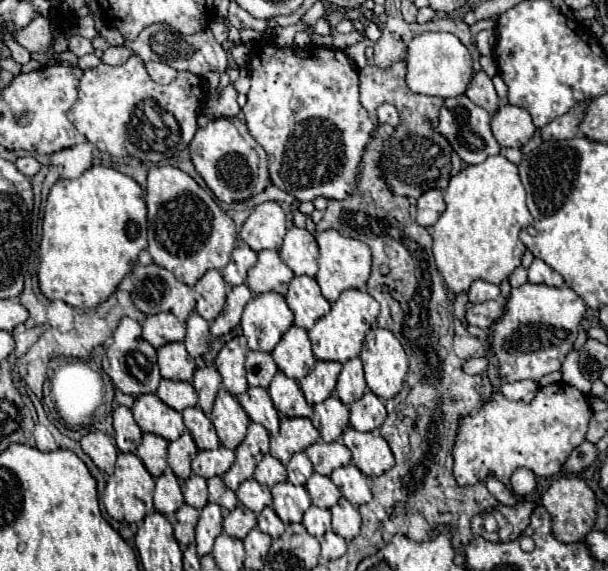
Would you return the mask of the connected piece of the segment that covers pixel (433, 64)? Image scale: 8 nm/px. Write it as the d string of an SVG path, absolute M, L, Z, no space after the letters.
M442 31L416 35L406 47L404 61L406 61L406 85L410 87L410 91L442 99L462 95L474 73L470 51L458 41L456 35Z

